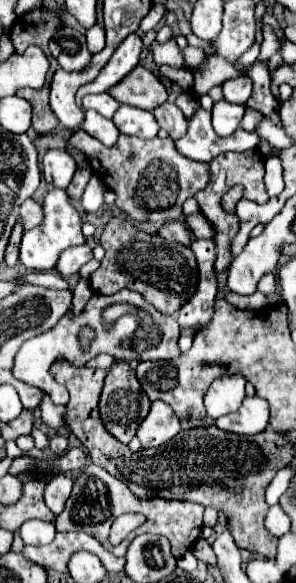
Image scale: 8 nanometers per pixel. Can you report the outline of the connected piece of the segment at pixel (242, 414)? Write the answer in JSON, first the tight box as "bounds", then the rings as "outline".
{"bounds":[216,397,268,435],"outline":[[[244,397],[238,411],[216,419],[216,427],[238,435],[256,435],[268,425],[268,403],[260,397]]]}

